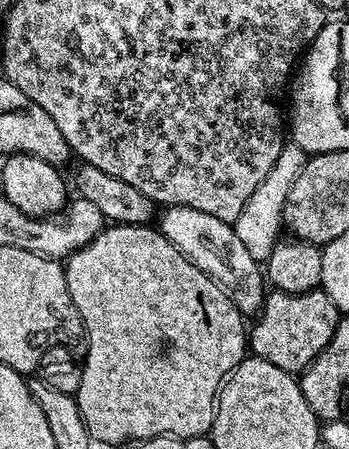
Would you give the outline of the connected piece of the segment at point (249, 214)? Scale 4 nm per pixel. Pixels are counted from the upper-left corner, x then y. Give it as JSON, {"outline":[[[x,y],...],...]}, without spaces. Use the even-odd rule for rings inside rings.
{"outline":[[[285,143],[282,147],[282,155],[278,155],[274,167],[270,167],[266,179],[262,179],[262,183],[254,187],[254,195],[250,195],[246,207],[242,207],[242,212],[234,223],[238,239],[242,239],[247,253],[256,261],[268,262],[270,251],[274,251],[277,241],[281,240],[286,195],[290,195],[290,187],[294,187],[294,179],[298,179],[305,160],[306,154],[302,151],[302,147]]]}

